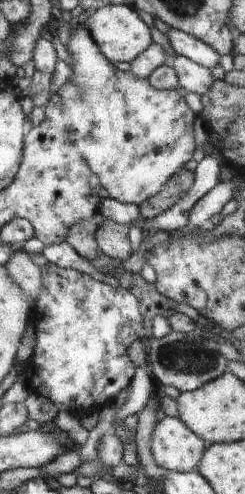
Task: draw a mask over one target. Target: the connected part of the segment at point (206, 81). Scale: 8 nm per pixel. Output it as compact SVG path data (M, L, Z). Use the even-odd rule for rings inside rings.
M176 54L169 61L179 79L179 87L186 92L198 93L203 96L215 80L210 68L192 61L186 56Z

